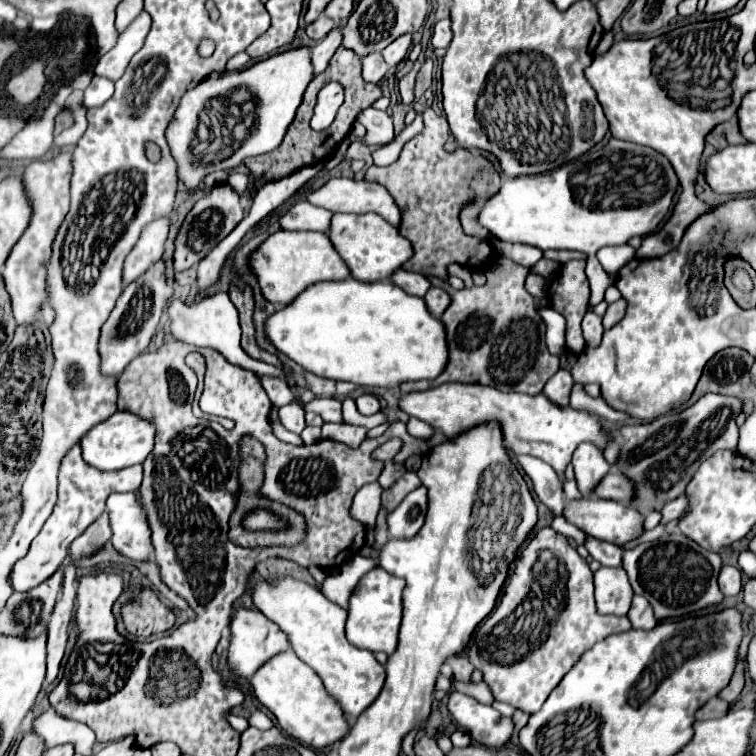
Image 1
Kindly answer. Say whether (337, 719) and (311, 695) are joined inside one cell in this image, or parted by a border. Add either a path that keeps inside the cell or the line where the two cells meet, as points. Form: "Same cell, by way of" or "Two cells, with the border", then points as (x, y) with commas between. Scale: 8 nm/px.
Same cell, by way of (327, 725)

